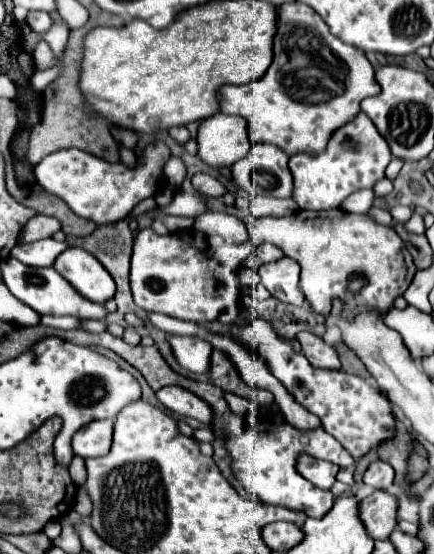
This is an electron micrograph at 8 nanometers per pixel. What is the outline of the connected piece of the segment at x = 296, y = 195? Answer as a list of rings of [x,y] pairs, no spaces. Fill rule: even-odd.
[[[361,112],[351,122],[331,134],[323,152],[299,152],[289,158],[289,168],[293,174],[293,200],[301,210],[339,208],[349,194],[363,188],[373,188],[377,180],[385,178],[385,168],[391,158],[393,154],[389,144],[377,132],[375,124],[367,118],[367,114]]]

